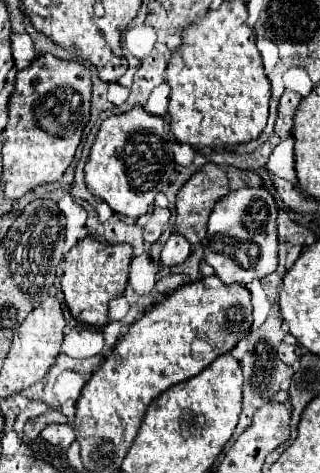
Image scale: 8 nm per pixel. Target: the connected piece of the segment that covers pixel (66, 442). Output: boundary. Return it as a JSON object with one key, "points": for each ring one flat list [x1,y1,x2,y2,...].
{"points":[[55,423,55,425,47,425,43,431,41,431,41,437,53,445,59,445,63,449,67,449,73,441,75,441,75,431,71,425,63,423]]}

